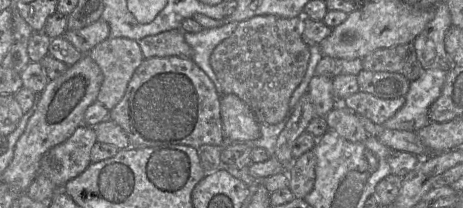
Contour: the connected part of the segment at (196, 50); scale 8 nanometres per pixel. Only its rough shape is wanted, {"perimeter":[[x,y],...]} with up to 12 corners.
{"perimeter":[[238,22],[184,33],[191,59],[206,73],[221,97],[222,87],[210,65],[219,43]]}

